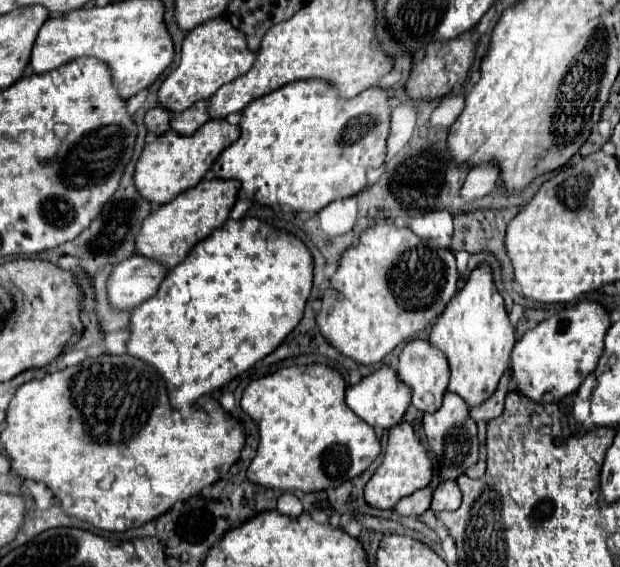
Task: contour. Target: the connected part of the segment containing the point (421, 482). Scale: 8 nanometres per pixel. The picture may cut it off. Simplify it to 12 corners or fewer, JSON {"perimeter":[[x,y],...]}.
{"perimeter":[[412,425],[388,433],[364,487],[374,509],[424,489],[432,461]]}

